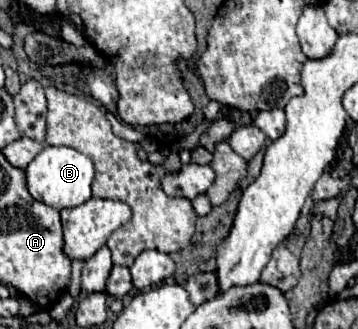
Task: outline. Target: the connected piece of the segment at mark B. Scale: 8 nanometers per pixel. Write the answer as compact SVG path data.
M44 147L32 163L26 167L28 191L36 201L42 201L54 209L78 207L92 197L92 181L94 181L94 163L84 153L72 147Z

